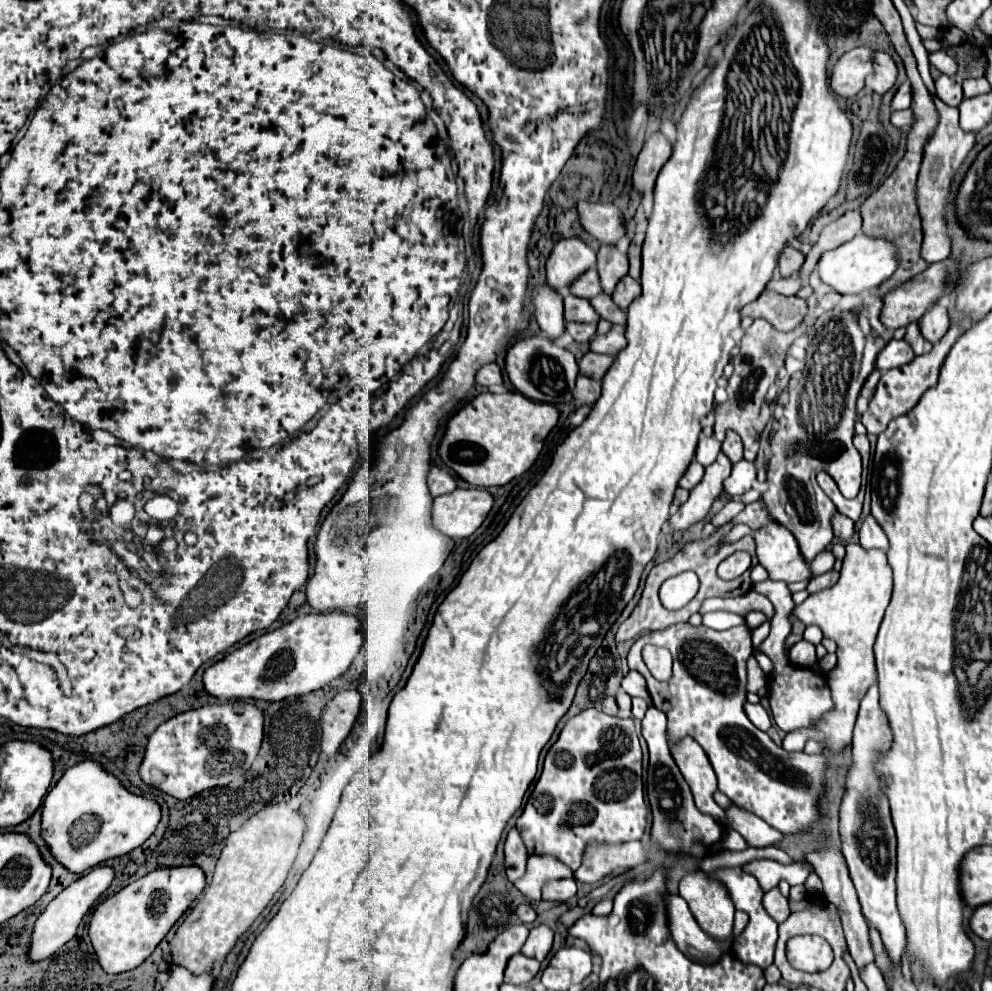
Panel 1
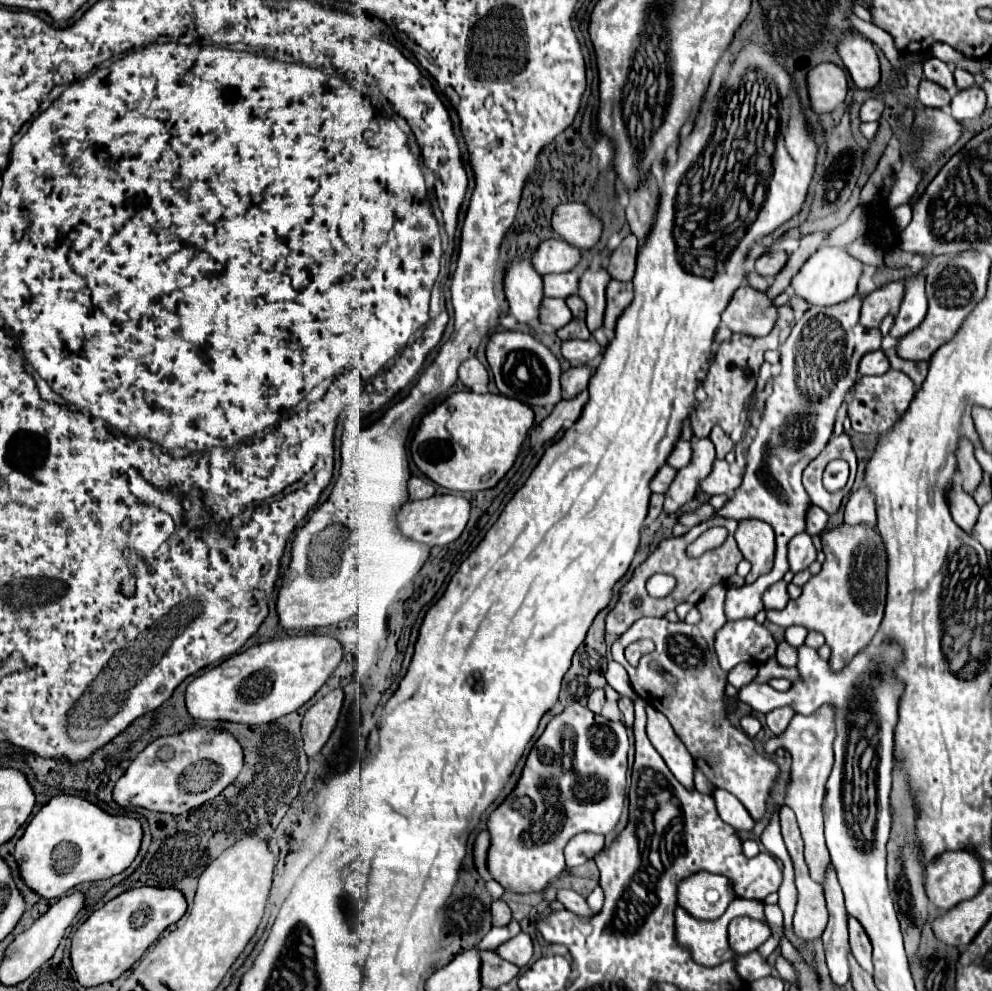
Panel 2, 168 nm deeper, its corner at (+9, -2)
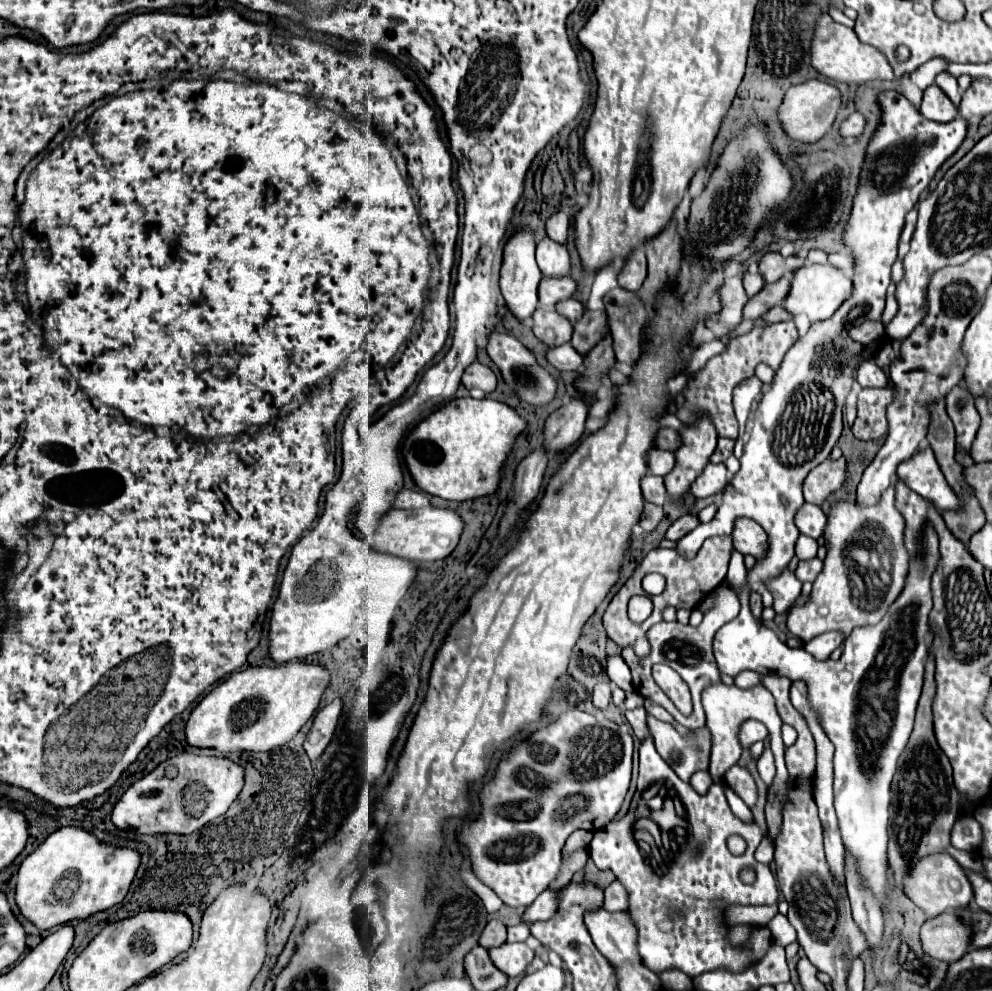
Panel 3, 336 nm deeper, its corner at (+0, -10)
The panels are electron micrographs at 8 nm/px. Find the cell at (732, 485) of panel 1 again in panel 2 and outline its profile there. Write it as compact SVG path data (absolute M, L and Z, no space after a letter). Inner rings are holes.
M715 460L709 476L699 484L707 494L731 494L741 484L741 476L729 472L729 464L725 460Z

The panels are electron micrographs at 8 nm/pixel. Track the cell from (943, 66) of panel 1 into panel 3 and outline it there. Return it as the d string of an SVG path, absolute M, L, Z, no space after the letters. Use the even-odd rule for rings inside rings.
M942 72L936 76L936 84L946 92L946 96L958 106L960 104L960 88L958 88L958 80L948 74L948 72Z

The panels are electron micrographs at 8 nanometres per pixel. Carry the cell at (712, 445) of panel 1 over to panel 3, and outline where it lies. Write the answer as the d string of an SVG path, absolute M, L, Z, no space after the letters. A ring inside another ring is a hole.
M656 448L656 450L650 452L648 466L650 466L650 472L652 472L652 474L656 474L656 476L666 476L666 474L670 474L672 468L676 466L676 456L674 456L674 452Z

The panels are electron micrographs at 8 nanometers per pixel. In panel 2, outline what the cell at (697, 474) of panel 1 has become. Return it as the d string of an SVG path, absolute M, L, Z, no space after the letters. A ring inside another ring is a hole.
M663 466L663 468L659 468L659 472L653 476L653 480L651 480L651 492L659 492L659 494L663 494L667 488L669 488L669 484L673 482L673 478L675 478L675 474L677 474L677 470L675 468L671 468L671 466Z

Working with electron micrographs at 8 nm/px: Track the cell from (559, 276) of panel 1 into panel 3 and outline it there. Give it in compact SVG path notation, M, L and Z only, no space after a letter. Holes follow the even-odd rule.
M542 238L536 246L536 262L544 276L568 276L570 274L570 254L564 244L550 238Z

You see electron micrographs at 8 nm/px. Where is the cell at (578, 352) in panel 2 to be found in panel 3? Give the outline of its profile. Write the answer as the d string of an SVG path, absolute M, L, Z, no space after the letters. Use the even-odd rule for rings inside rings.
M570 344L558 346L558 348L550 348L548 350L548 362L558 368L558 370L578 370L584 372L586 364L584 364L586 356L582 356L580 352L576 352Z

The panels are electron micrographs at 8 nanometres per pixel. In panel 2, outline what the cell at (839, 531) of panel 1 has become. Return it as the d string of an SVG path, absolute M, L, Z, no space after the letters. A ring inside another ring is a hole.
M811 506L807 510L807 534L811 536L821 534L827 528L827 520L829 520L827 512L823 512L819 506Z

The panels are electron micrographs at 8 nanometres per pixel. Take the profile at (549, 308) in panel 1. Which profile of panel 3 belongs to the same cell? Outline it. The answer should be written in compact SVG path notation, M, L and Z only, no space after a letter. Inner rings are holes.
M522 230L518 234L514 234L504 248L504 264L502 264L502 272L500 272L500 288L502 288L502 296L510 308L510 312L518 318L518 320L526 320L534 314L536 306L538 306L538 284L542 280L542 272L536 264L534 258L536 252L536 242L530 230Z

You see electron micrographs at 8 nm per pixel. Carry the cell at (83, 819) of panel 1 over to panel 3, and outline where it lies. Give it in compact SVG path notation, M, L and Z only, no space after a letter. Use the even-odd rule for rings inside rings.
M62 826L48 834L48 838L22 860L16 882L16 902L22 914L40 930L88 918L124 900L140 862L142 854L134 848L102 842L82 826Z

